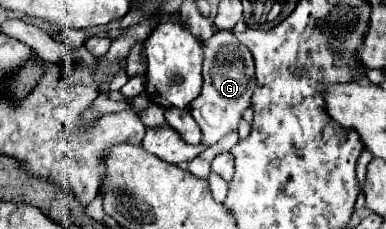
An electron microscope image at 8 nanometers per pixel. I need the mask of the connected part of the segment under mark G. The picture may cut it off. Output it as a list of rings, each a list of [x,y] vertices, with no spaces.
[[[217,30],[203,42],[203,54],[203,90],[191,102],[191,114],[203,132],[201,146],[211,148],[223,136],[237,130],[243,112],[251,106],[251,96],[255,92],[255,66],[251,52],[231,32]]]

